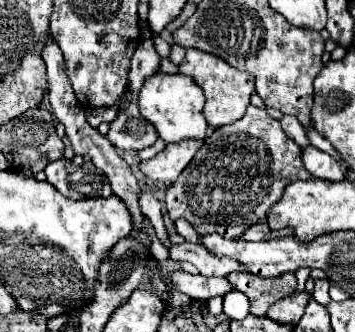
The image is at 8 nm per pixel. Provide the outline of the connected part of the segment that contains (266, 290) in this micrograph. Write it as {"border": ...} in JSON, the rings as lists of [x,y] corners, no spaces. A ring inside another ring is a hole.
{"border":[[[231,272],[227,280],[233,288],[247,294],[253,316],[265,316],[271,304],[293,294],[297,288],[297,278],[293,272],[285,272],[277,278],[257,278],[249,272]]]}

